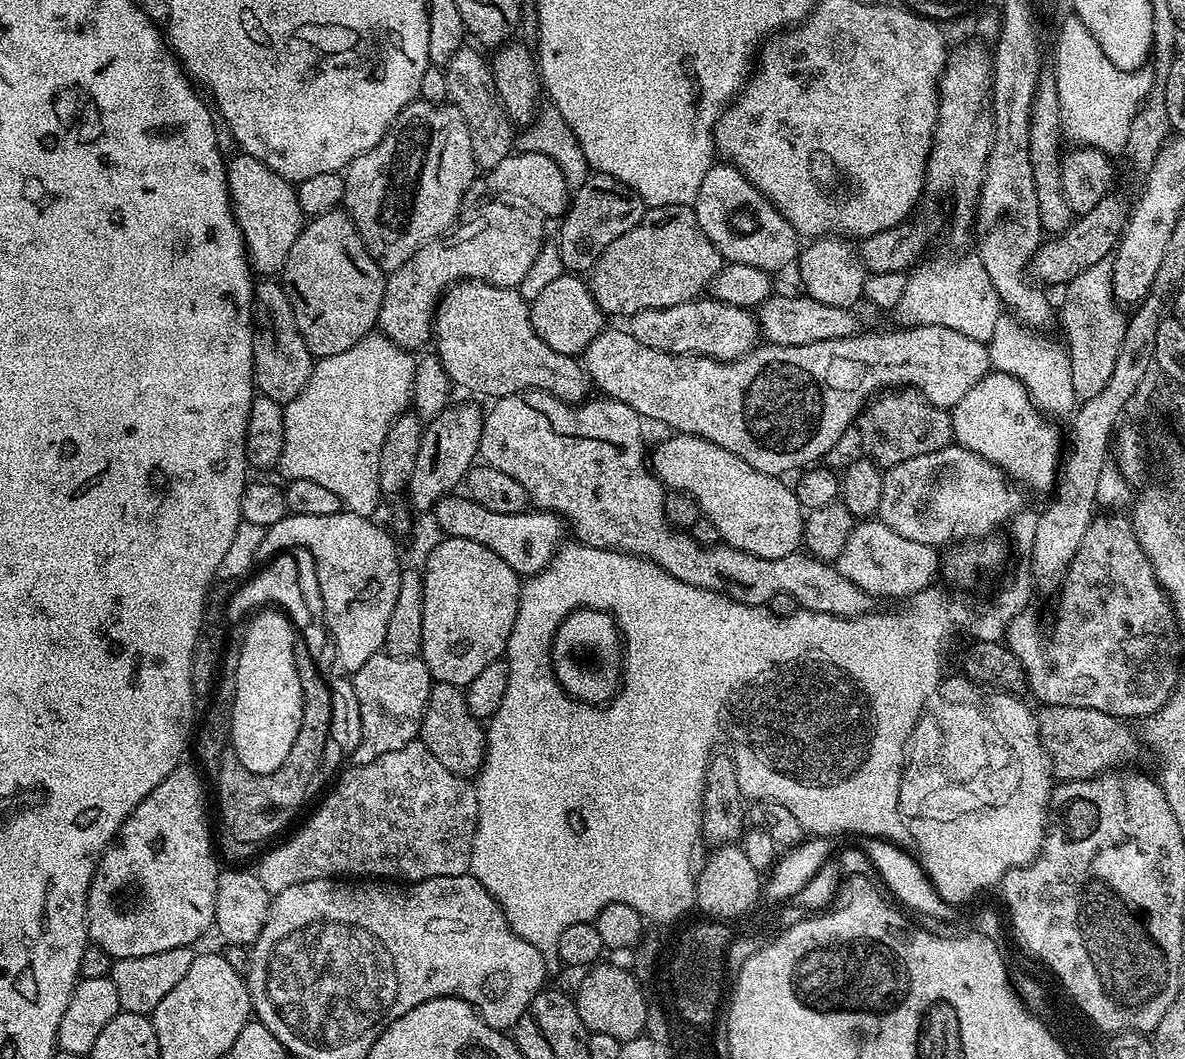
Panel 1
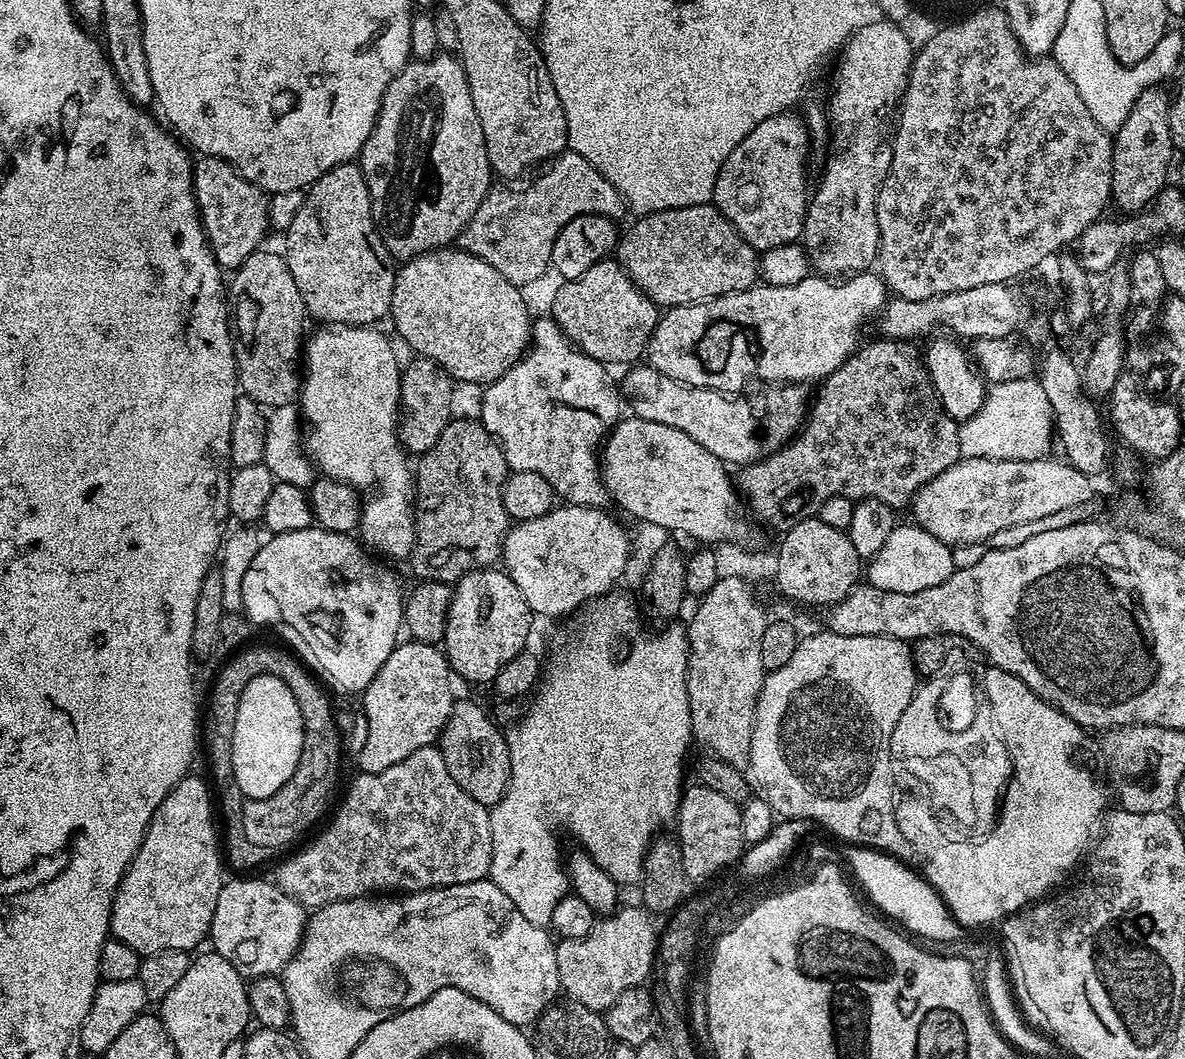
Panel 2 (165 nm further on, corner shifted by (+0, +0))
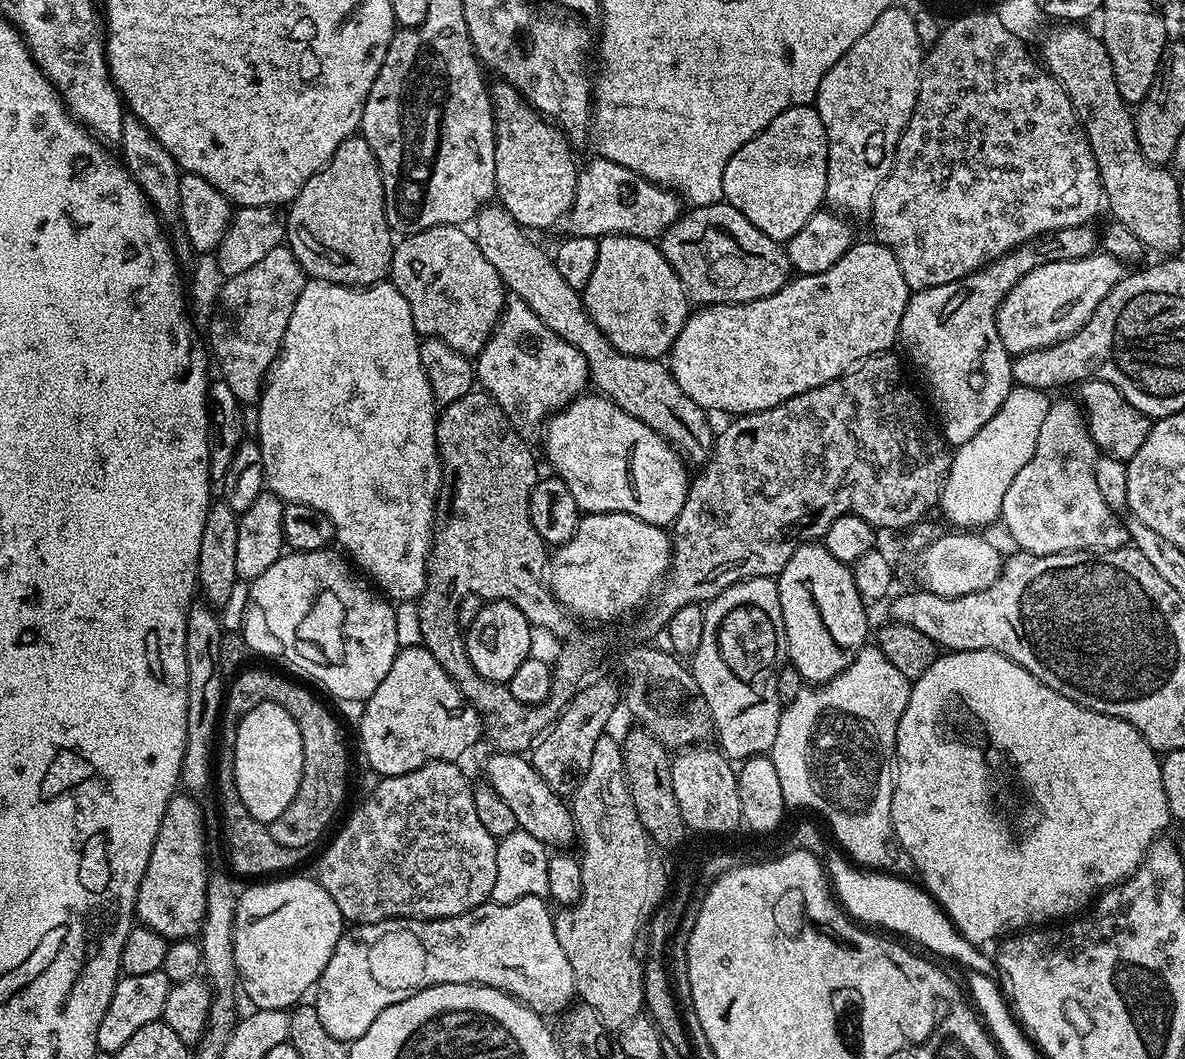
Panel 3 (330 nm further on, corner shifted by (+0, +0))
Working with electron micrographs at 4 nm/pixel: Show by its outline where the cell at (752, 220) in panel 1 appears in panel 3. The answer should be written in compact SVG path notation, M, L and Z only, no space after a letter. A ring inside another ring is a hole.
M812 104L790 106L766 126L730 162L726 162L726 170L722 174L724 200L736 207L762 234L766 234L777 242L787 242L806 226L806 222L815 212L821 211L825 203L826 178L828 177L828 139L826 130L822 126L822 118Z

